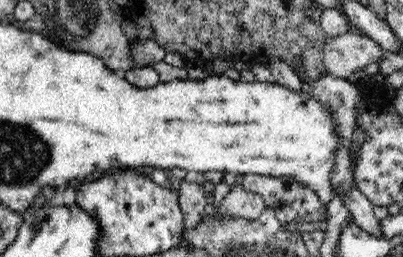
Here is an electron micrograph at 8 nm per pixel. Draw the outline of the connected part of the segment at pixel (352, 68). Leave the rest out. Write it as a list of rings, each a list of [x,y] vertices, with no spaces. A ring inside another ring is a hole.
[[[346,32],[341,36],[328,38],[323,50],[323,62],[329,74],[340,79],[363,70],[369,64],[380,62],[384,51],[378,43],[366,35]]]

